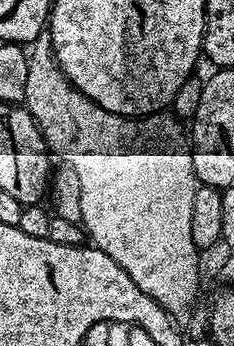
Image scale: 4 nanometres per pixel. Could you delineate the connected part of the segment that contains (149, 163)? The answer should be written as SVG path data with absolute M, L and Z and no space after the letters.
M47 31L37 35L37 39L32 41L29 46L27 74L25 75L25 99L22 104L30 111L31 117L37 123L37 127L47 143L48 150L60 162L73 167L77 171L77 183L80 184L81 225L89 241L91 239L90 244L96 249L105 251L105 255L109 255L109 259L113 259L113 263L117 263L117 267L121 267L121 271L125 271L125 275L129 275L129 279L133 279L133 283L137 283L137 287L141 287L141 291L145 291L145 295L149 295L149 299L156 301L172 319L190 318L191 311L196 308L198 302L195 300L199 297L199 257L201 257L201 253L200 250L195 248L191 234L193 231L193 195L197 188L197 182L193 171L193 159L188 142L185 140L184 130L183 133L179 130L178 123L180 124L180 122L174 116L171 116L172 118L163 117L167 115L118 117L109 111L105 111L97 103L93 103L85 94L77 91L67 82L67 77L55 61L55 53L51 49L51 34Z

